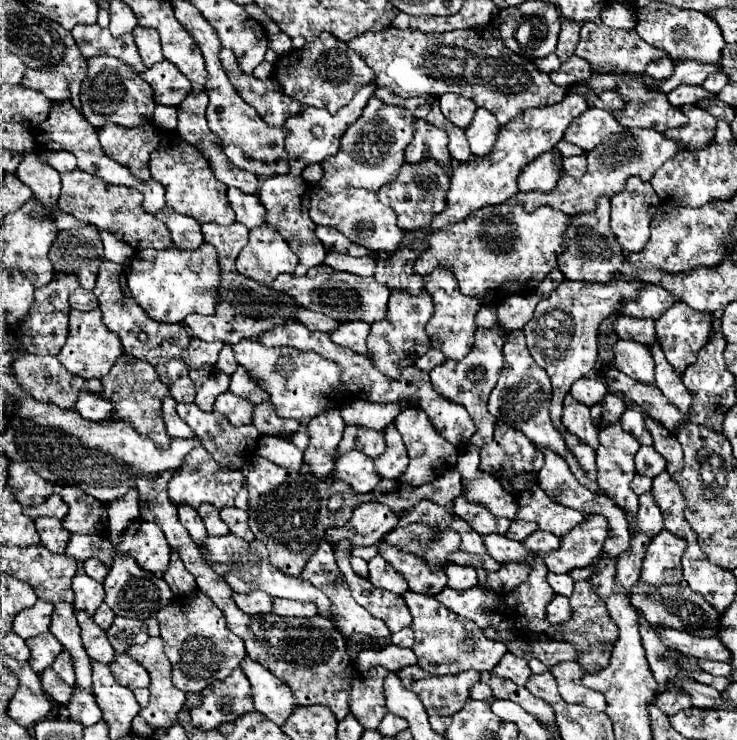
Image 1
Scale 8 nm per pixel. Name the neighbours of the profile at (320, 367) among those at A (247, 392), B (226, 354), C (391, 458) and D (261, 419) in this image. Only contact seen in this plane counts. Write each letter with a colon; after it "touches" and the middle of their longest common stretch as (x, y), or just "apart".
A: touches (256, 380)
B: touches (233, 355)
C: apart
D: touches (285, 417)

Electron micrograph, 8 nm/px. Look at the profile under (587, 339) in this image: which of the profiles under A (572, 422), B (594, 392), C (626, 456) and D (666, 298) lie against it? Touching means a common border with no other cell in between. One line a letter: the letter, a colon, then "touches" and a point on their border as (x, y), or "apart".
A: touches (570, 431)
B: touches (576, 381)
C: touches (595, 465)
D: touches (631, 299)

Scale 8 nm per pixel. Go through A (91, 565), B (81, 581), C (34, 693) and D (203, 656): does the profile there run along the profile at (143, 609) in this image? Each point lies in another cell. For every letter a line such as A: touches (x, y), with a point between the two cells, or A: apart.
A: touches (106, 574)
B: touches (104, 591)
C: apart
D: touches (166, 606)

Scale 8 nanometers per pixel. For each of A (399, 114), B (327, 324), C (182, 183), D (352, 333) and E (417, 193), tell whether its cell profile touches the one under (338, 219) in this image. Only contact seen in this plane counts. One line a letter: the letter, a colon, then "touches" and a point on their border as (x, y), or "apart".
A: touches (345, 189)
B: apart
C: apart
D: apart
E: touches (392, 209)

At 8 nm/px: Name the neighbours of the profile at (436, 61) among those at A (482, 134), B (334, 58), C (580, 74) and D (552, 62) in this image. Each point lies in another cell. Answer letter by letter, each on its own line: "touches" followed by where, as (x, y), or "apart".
A: touches (491, 113)
B: touches (363, 60)
C: touches (556, 83)
D: touches (539, 69)

